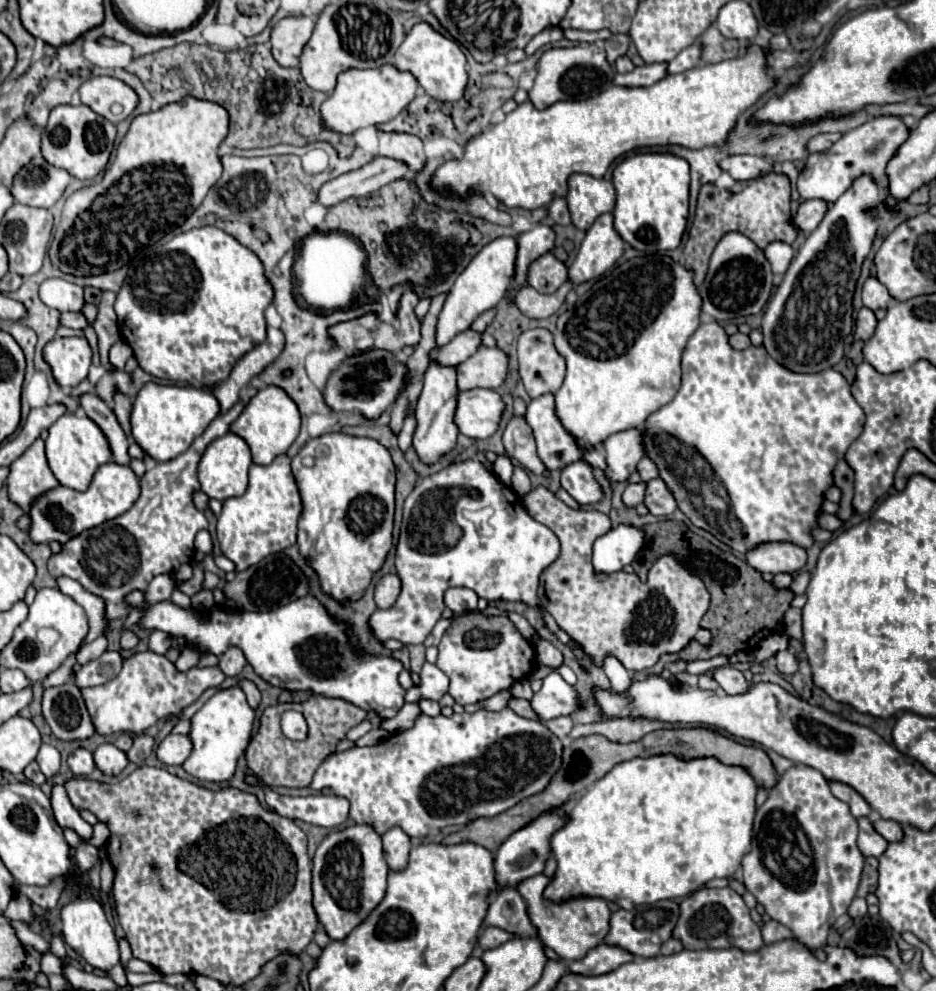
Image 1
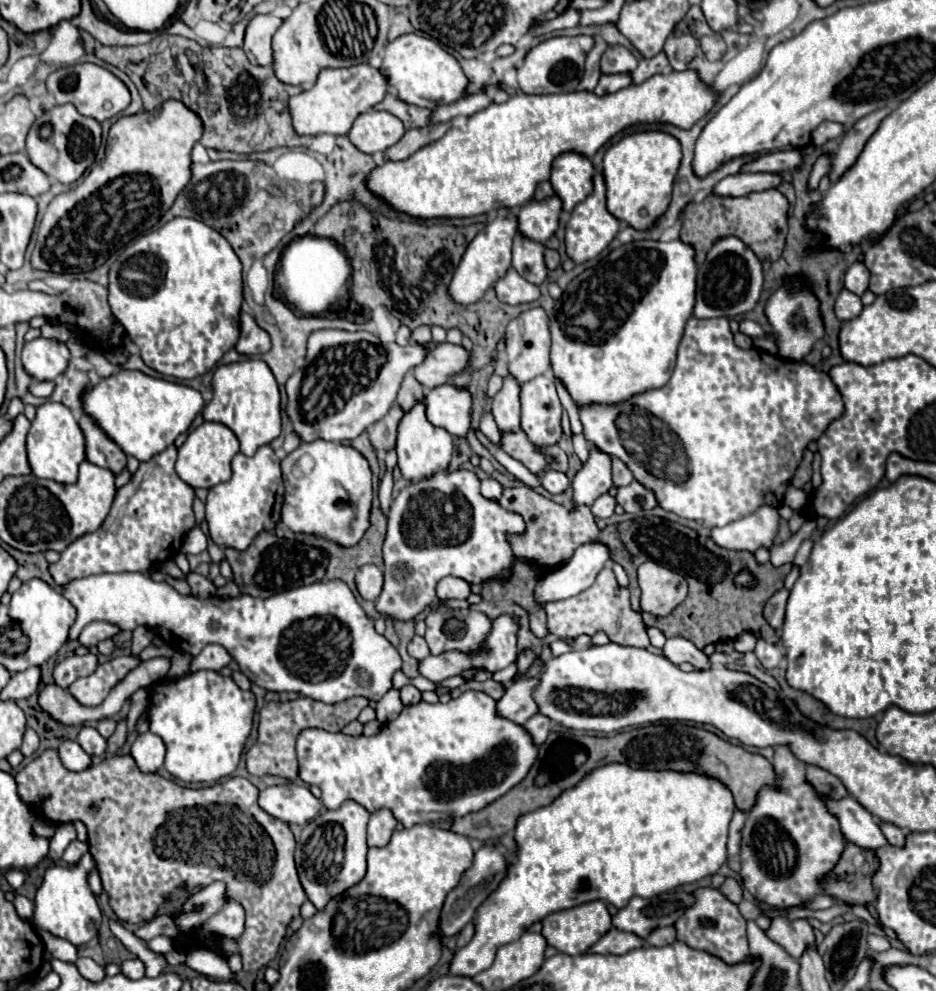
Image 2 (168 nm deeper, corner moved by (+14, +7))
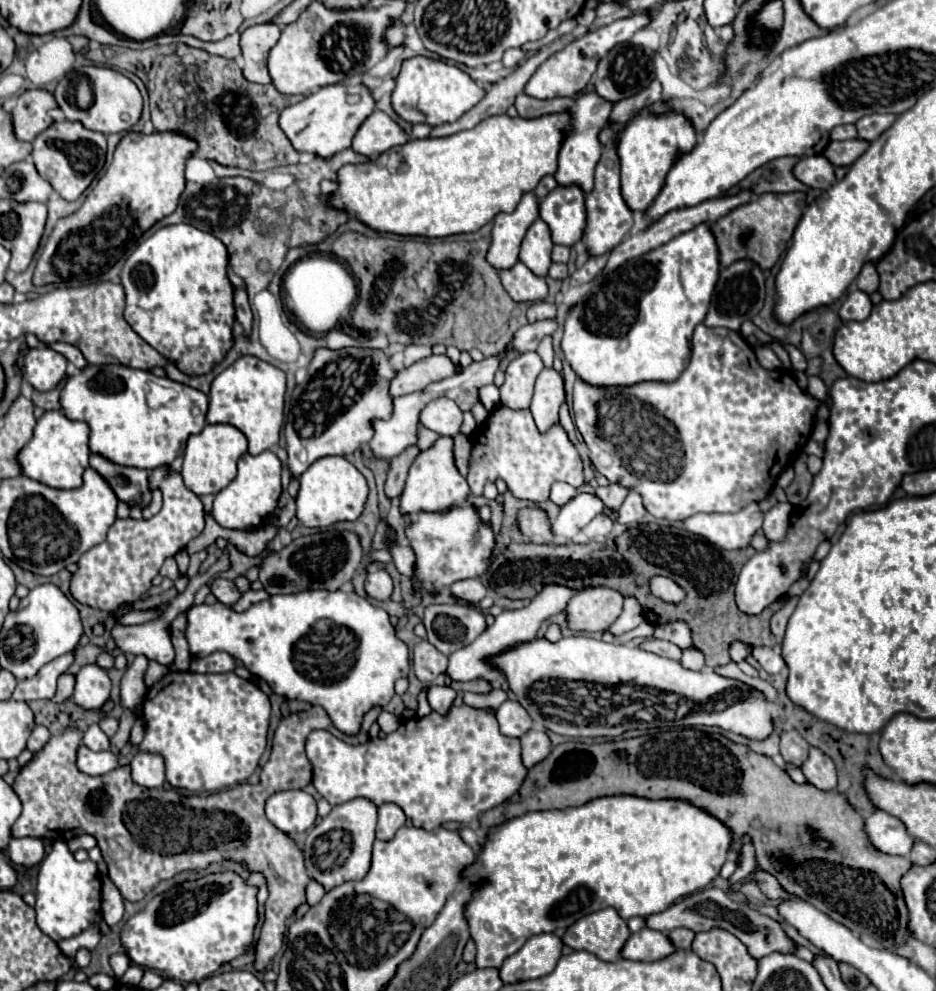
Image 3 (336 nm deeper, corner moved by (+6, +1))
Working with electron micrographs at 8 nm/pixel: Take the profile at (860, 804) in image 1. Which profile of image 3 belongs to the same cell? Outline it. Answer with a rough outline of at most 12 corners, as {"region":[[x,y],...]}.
{"region":[[814,747],[802,773],[822,791],[836,791],[832,759]]}

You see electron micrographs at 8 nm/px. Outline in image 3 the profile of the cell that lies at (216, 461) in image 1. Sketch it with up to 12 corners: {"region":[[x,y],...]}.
{"region":[[206,425],[186,443],[182,477],[196,495],[236,477],[248,441],[232,425]]}

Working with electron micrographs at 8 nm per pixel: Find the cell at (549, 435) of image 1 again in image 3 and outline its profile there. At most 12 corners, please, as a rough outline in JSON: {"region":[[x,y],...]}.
{"region":[[542,369],[530,413],[540,433],[558,425],[562,377]]}

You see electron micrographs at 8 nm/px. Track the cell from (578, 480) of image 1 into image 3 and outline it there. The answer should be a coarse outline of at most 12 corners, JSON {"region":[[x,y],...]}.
{"region":[[554,483],[550,499],[556,505],[568,503],[578,489],[568,483]]}

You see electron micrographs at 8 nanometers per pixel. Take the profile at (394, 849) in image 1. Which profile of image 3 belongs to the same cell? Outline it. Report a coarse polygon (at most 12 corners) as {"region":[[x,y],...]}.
{"region":[[386,803],[378,807],[376,839],[390,841],[406,823],[404,811]]}

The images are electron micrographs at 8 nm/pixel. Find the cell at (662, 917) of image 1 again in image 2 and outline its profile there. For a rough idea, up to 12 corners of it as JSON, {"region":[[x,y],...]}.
{"region":[[674,889],[652,899],[632,897],[612,923],[648,937],[674,925],[694,895]]}

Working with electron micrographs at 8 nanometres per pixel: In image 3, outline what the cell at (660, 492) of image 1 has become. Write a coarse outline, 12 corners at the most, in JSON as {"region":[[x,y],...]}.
{"region":[[634,489],[618,509],[620,523],[634,523],[646,515],[644,501]]}

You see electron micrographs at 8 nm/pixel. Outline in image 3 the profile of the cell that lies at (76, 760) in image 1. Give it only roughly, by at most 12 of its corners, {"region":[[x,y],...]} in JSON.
{"region":[[78,747],[76,765],[86,775],[104,775],[118,767],[110,751]]}

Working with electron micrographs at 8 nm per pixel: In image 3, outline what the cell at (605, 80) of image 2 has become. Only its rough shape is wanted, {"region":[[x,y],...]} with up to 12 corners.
{"region":[[582,95],[558,155],[558,185],[594,189],[612,101]]}

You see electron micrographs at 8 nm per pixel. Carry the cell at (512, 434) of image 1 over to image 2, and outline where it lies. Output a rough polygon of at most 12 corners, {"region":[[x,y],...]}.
{"region":[[510,373],[492,399],[502,431],[520,427],[520,385]]}

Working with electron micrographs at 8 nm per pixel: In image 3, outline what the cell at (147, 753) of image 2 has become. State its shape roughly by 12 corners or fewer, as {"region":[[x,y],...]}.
{"region":[[136,753],[132,779],[142,787],[162,787],[164,757]]}

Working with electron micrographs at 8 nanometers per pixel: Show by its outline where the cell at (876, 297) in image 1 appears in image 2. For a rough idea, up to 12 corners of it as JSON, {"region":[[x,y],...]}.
{"region":[[854,263],[844,277],[846,289],[862,295],[870,273],[864,263]]}

